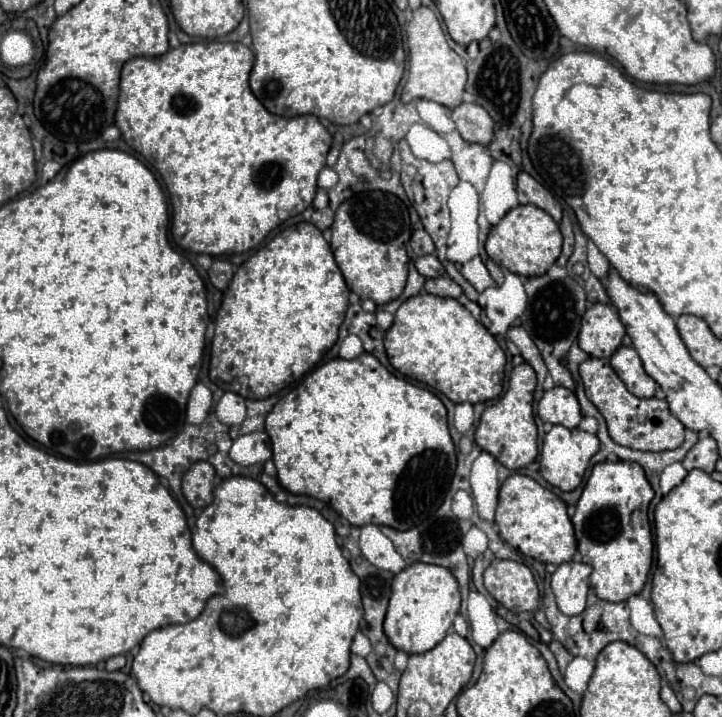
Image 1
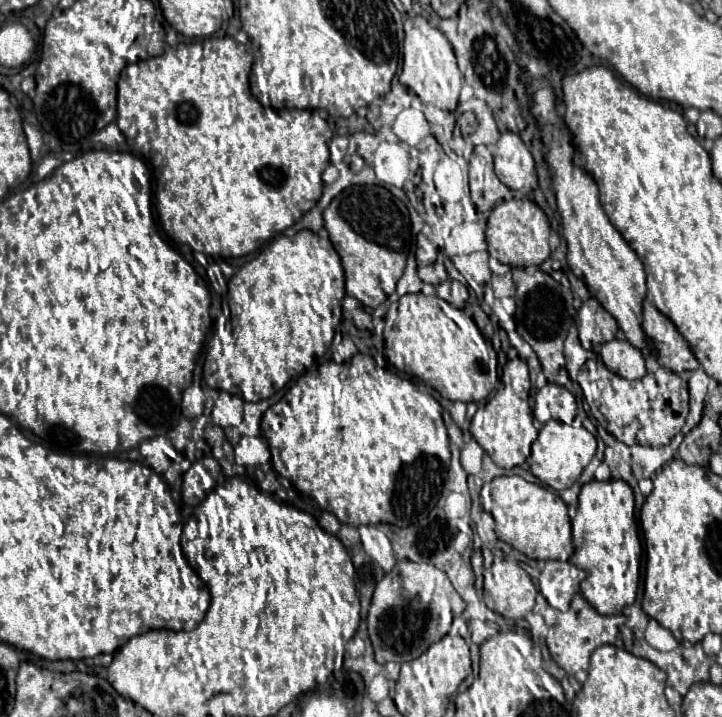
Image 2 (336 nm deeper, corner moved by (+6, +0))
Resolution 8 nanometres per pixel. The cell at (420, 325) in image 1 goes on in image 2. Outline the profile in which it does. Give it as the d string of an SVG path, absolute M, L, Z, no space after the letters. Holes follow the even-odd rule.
M402 295L392 303L385 315L384 344L384 355L398 372L422 379L444 399L482 401L499 381L492 343L478 331L470 315L436 295Z

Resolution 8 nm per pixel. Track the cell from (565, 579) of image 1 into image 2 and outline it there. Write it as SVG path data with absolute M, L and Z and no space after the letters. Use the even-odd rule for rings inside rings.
M546 561L538 579L538 589L554 609L568 611L572 597L580 589L582 577L584 571L578 571L566 561Z

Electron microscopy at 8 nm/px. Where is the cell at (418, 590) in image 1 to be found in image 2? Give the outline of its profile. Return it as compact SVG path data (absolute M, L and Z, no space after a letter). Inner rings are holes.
M408 559L398 561L396 567L376 585L368 611L368 635L376 653L376 661L404 663L420 657L432 643L436 643L436 639L442 639L450 631L452 613L458 617L464 607L466 605L452 589L450 579L436 565L412 563Z

